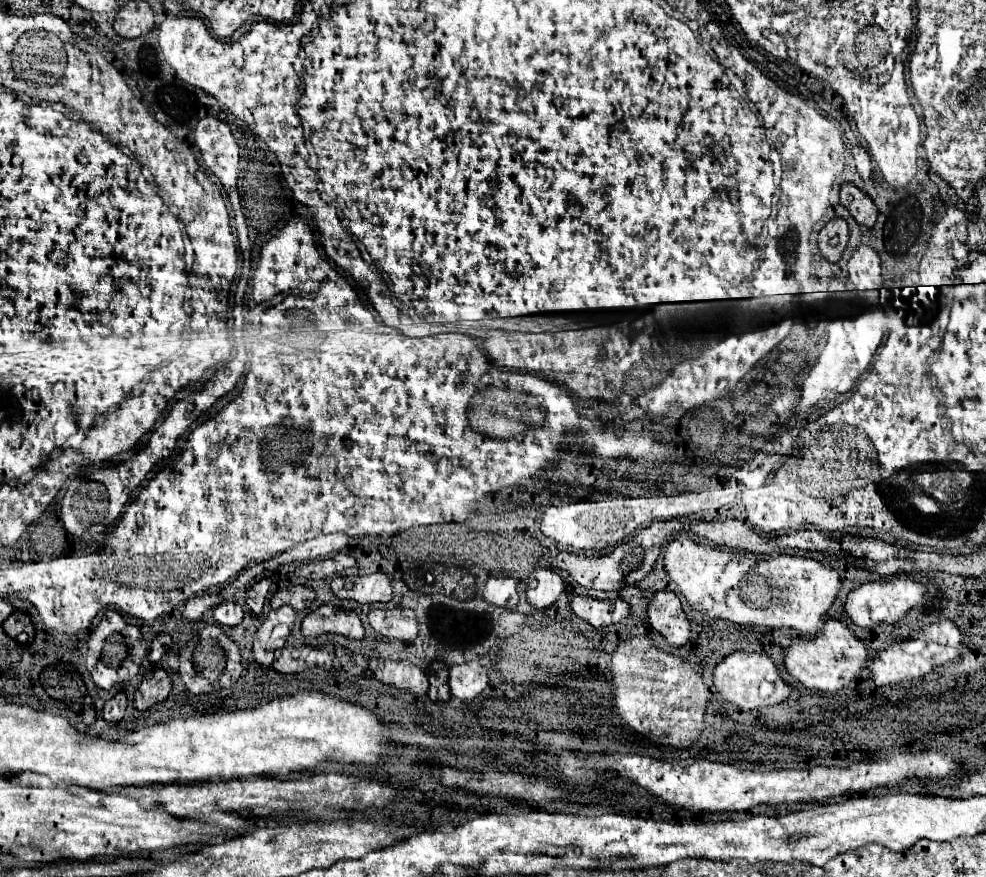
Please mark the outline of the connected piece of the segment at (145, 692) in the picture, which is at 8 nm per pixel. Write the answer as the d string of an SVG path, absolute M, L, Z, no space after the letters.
M152 669L150 673L144 675L140 687L134 693L134 707L138 711L146 711L152 705L164 701L172 691L172 681L166 671L162 669Z

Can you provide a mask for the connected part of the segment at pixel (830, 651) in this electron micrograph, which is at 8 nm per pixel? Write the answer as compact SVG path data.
M828 619L824 627L812 639L792 641L784 649L784 667L786 671L804 687L816 691L838 691L846 687L852 679L860 675L860 671L868 665L866 647L854 633L836 619Z

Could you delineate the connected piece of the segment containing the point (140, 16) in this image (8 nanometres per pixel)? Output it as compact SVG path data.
M128 1L116 13L114 29L126 39L136 39L154 29L154 13L146 1Z

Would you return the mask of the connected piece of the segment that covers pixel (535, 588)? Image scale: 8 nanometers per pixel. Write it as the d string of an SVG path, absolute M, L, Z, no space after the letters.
M534 569L526 581L526 599L536 609L550 607L566 589L562 577L550 569Z

